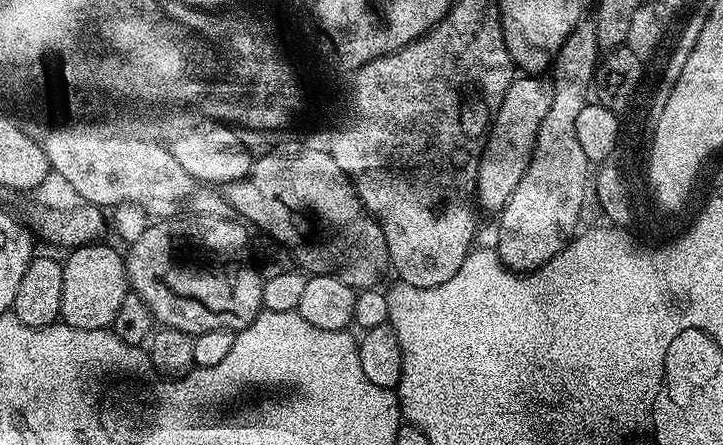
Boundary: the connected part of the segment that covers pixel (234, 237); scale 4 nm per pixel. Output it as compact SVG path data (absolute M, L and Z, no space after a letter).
M188 214L183 218L173 219L157 219L155 222L149 223L147 230L127 245L126 263L128 265L128 283L131 291L137 292L142 298L142 302L146 302L146 306L150 310L153 321L157 325L173 328L174 330L182 330L190 337L201 336L210 330L230 330L238 333L246 326L250 326L250 322L254 322L254 318L258 318L263 309L262 302L262 286L264 285L261 273L258 271L257 265L254 263L254 256L248 253L248 232L239 219L224 219L216 216L201 216Z

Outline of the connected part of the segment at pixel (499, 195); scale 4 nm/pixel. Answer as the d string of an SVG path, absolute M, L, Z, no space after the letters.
M524 74L513 79L510 90L506 90L496 109L488 138L484 141L484 153L480 155L474 193L475 203L479 207L481 204L486 211L496 214L508 205L518 182L522 182L522 174L526 174L530 166L538 130L550 111L551 101L552 86L547 79L536 74Z

